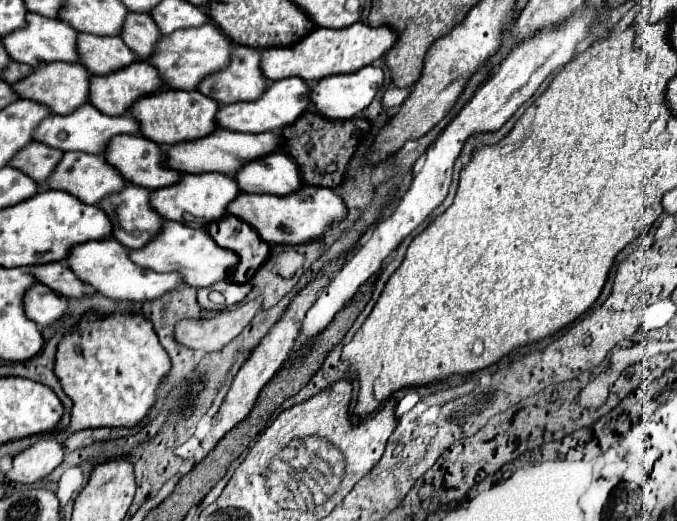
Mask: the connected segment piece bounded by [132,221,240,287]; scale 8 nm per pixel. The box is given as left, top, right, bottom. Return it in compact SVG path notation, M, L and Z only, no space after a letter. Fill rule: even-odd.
M168 221L168 231L156 239L156 243L148 243L140 251L132 251L132 259L140 267L148 267L158 273L168 273L178 269L184 275L184 281L192 287L212 287L218 281L230 281L232 271L238 267L240 257L224 247L218 247L216 241L204 229L192 229L184 223Z

